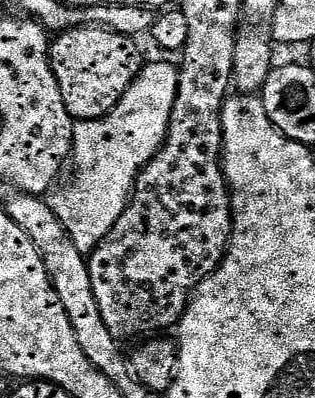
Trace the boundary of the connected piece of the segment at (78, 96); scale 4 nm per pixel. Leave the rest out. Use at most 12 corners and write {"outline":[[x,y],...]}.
{"outline":[[58,35],[49,61],[74,121],[101,120],[137,78],[134,41]]}

